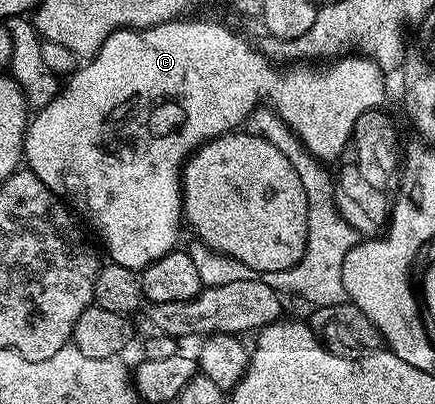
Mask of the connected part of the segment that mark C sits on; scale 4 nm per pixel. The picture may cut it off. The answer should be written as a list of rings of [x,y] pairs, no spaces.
[[[197,18],[194,22],[178,20],[176,22],[164,22],[158,26],[149,26],[146,30],[116,30],[107,40],[103,40],[103,48],[84,63],[85,66],[73,70],[64,79],[63,85],[57,94],[43,109],[32,115],[29,128],[25,132],[25,148],[23,151],[24,161],[28,169],[33,171],[51,192],[56,194],[62,202],[68,204],[82,219],[86,218],[97,229],[99,237],[105,241],[109,249],[109,262],[119,264],[123,268],[131,268],[142,271],[150,266],[155,260],[159,260],[164,254],[169,253],[178,245],[177,229],[183,226],[183,211],[181,209],[181,184],[179,175],[183,169],[183,163],[194,150],[209,142],[212,138],[218,138],[221,134],[228,134],[234,128],[246,121],[249,115],[267,100],[268,105],[277,111],[285,125],[297,135],[305,149],[318,160],[325,160],[328,154],[337,154],[341,145],[354,137],[353,128],[359,120],[361,113],[384,107],[385,104],[385,78],[380,66],[368,56],[341,56],[330,61],[325,71],[321,71],[317,64],[293,64],[289,71],[273,70],[274,63],[260,49],[257,50],[241,34],[236,34],[229,26],[221,22],[208,22],[205,18]]]

